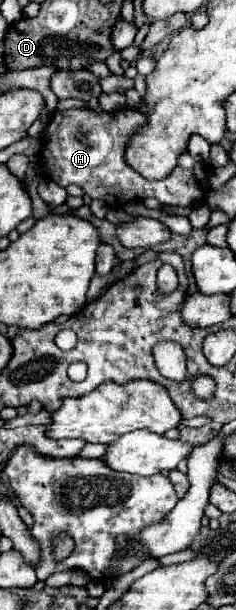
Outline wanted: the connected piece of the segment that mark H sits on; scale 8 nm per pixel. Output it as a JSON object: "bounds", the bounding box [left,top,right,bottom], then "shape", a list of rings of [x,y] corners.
{"bounds":[42,108,208,208],"shape":[[[84,108],[56,112],[52,116],[46,132],[44,132],[46,134],[44,138],[50,144],[42,146],[42,170],[56,184],[60,184],[64,188],[70,184],[76,184],[84,190],[84,194],[88,194],[90,198],[106,202],[110,208],[120,208],[128,202],[144,200],[144,198],[156,198],[164,206],[192,206],[192,204],[200,202],[208,192],[208,168],[204,168],[204,164],[196,162],[188,150],[184,150],[180,154],[176,168],[162,180],[146,180],[140,172],[136,172],[132,166],[126,164],[124,152],[128,148],[128,142],[146,124],[148,124],[148,118],[140,110],[134,110],[134,108],[124,108],[124,110],[116,110],[116,112],[102,112],[102,114],[98,114],[94,110],[84,110]]]}

